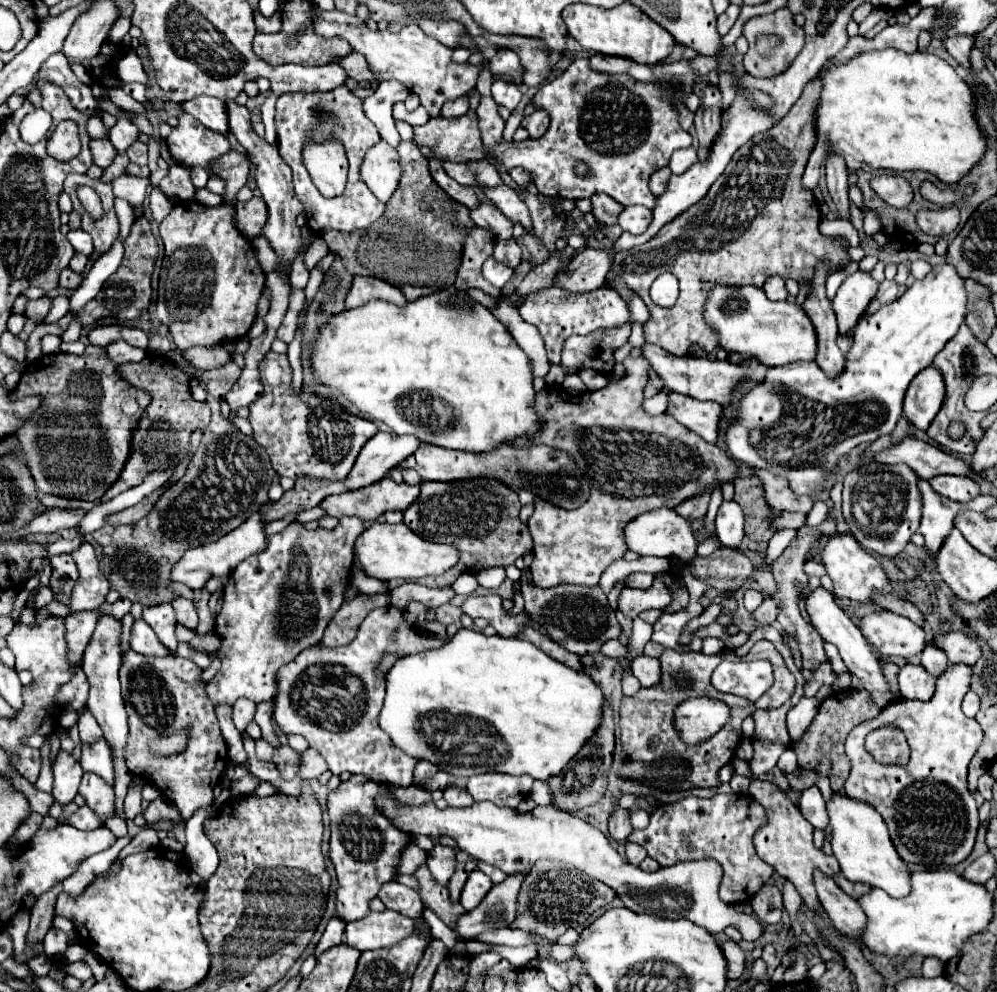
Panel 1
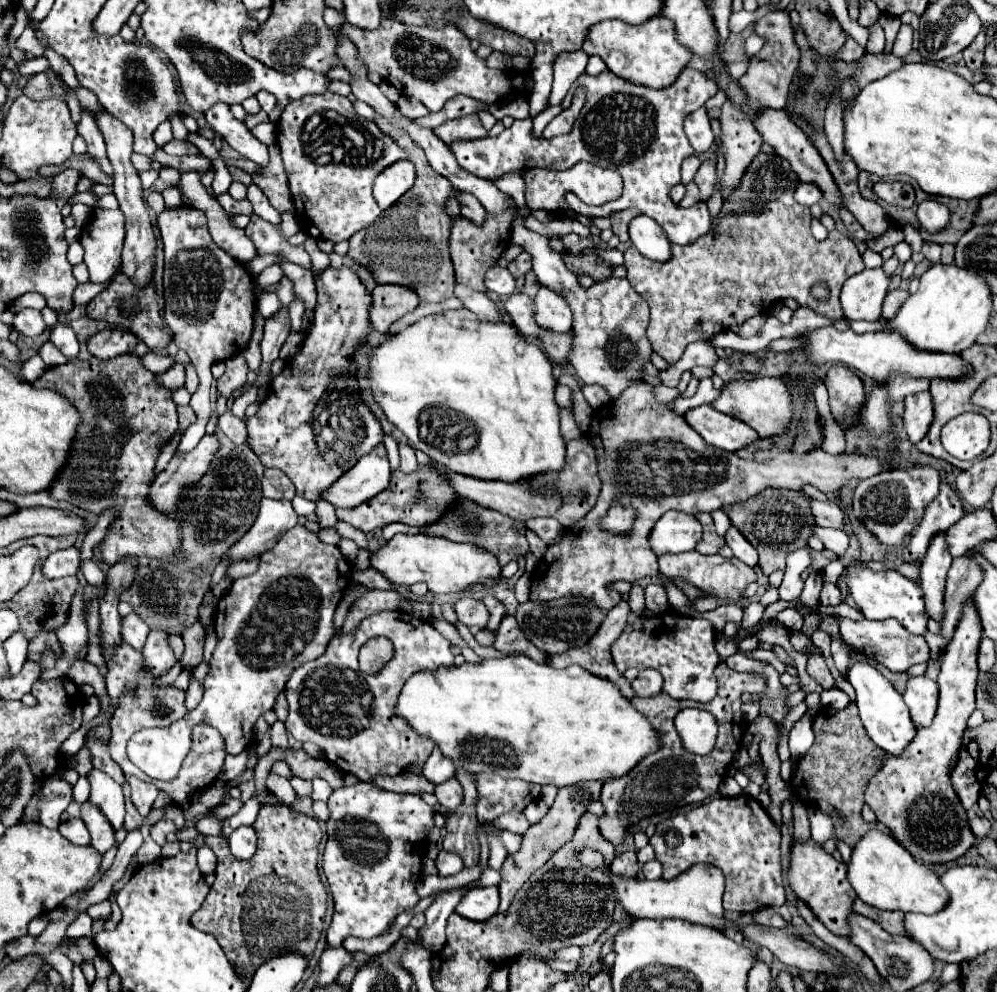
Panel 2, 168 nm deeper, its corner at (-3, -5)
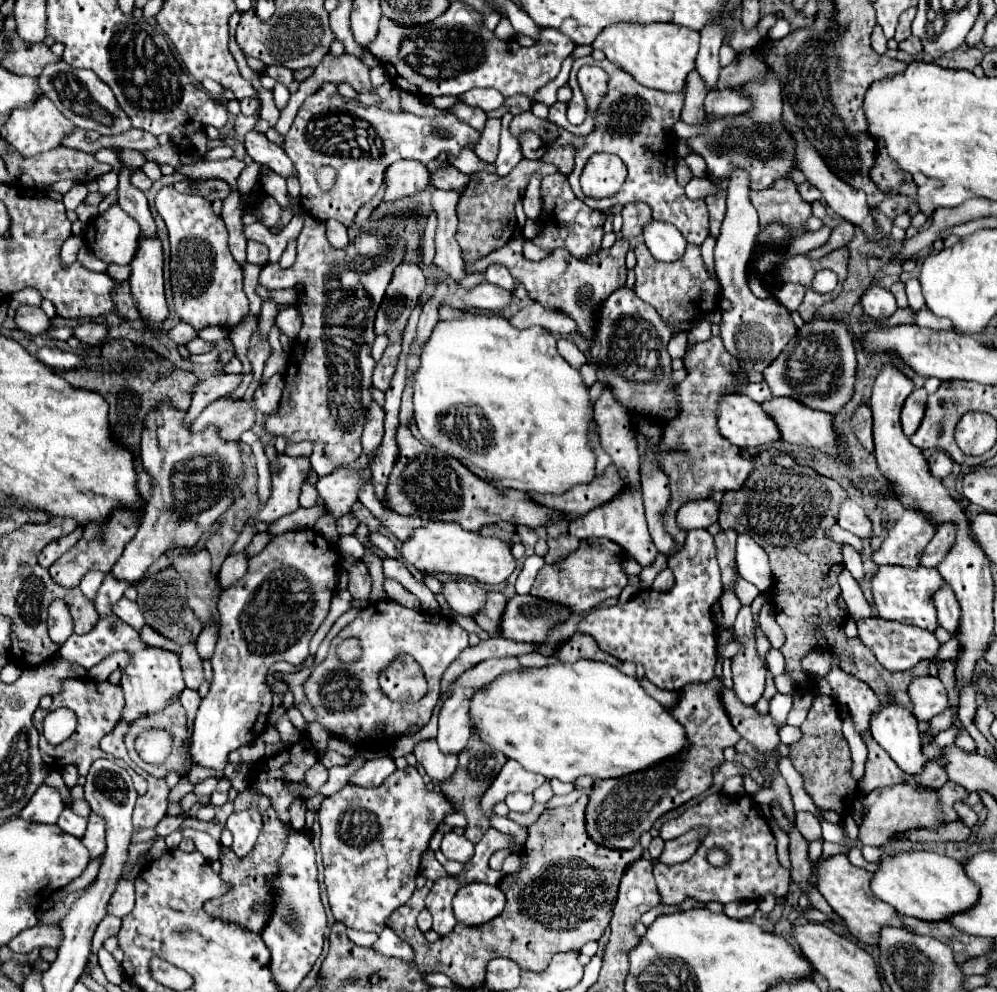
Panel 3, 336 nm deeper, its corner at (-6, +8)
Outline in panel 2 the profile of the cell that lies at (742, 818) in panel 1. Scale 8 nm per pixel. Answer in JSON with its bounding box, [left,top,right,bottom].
[649,795,785,913]

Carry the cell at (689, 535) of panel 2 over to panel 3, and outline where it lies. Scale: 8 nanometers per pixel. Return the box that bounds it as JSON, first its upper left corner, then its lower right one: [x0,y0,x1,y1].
[676,498,720,532]

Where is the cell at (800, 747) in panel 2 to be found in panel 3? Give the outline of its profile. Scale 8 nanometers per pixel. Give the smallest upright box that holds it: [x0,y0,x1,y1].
[780,726,802,744]

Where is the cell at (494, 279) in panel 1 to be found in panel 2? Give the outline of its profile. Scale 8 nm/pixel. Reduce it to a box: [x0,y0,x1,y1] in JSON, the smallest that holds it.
[485,265,515,297]

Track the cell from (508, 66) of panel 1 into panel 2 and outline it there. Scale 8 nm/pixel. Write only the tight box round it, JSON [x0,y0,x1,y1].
[341,19,515,111]

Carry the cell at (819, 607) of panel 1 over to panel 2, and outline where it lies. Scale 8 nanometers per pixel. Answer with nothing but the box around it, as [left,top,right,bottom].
[849,649,915,755]

